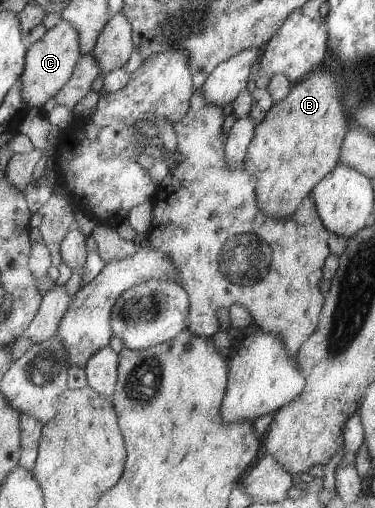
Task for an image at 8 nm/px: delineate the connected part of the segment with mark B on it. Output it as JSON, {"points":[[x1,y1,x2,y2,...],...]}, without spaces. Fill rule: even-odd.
{"points":[[313,71,307,78,295,84,289,95,275,103,267,117,256,127,248,149,246,165,256,168,256,196,259,207,272,218,285,219,295,215,300,205,316,185,340,164,340,155,345,136,352,126,341,99,341,81,333,79,327,71]]}

